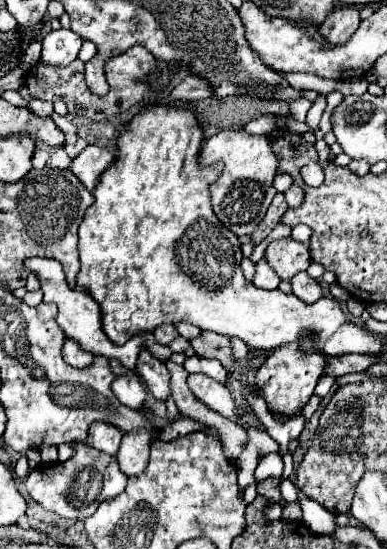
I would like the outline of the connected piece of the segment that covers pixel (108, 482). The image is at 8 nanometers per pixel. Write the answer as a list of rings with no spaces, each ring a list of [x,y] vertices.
[[[79,443],[75,447],[75,455],[71,459],[67,459],[65,463],[53,463],[53,465],[43,465],[39,469],[33,469],[29,473],[29,477],[25,479],[25,485],[27,485],[27,491],[29,495],[47,511],[53,511],[61,517],[67,517],[67,519],[85,519],[89,515],[93,515],[99,507],[101,501],[107,501],[107,499],[113,499],[117,497],[119,493],[123,493],[125,485],[127,485],[127,477],[119,471],[117,467],[117,459],[111,455],[107,457],[105,453],[97,451],[97,449],[91,449],[87,447],[85,443]]]

